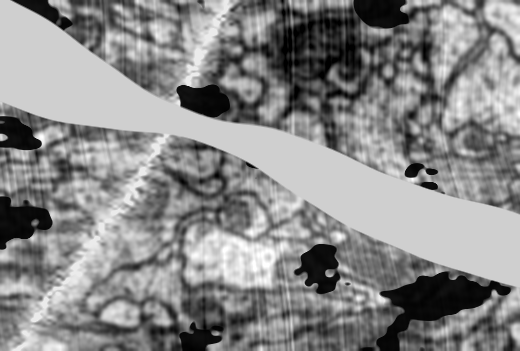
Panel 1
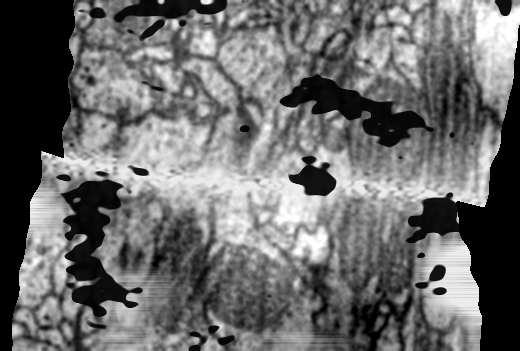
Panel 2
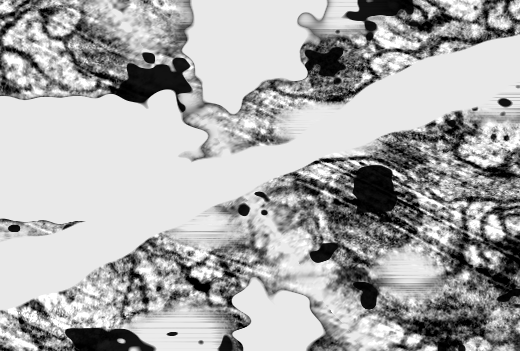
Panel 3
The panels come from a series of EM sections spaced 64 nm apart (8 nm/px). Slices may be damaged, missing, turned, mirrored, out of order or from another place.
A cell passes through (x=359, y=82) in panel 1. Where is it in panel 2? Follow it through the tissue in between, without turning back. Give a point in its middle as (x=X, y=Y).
(x=173, y=78)

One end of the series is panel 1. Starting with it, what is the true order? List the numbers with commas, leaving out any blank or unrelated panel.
1, 2, 3

